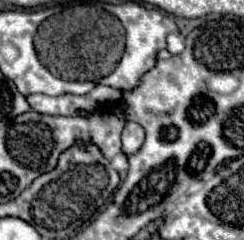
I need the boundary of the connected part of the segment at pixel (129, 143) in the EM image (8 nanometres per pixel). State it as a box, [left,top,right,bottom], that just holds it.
[122,121,144,155]

